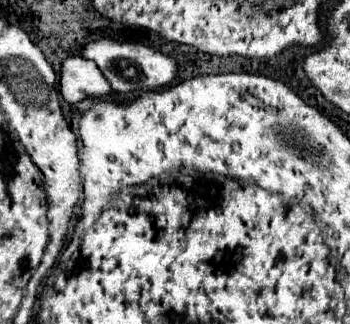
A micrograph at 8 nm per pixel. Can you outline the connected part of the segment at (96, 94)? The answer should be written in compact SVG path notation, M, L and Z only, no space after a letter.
M71 56L63 62L59 92L69 104L77 104L87 98L105 98L113 94L109 82L97 70L95 62L89 62L81 56Z

